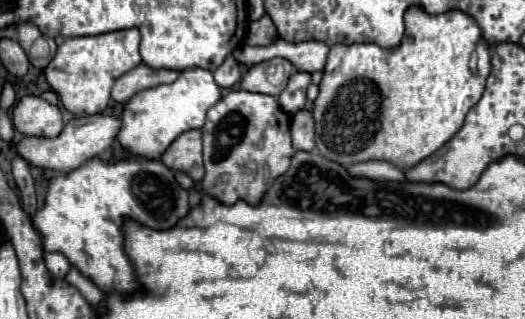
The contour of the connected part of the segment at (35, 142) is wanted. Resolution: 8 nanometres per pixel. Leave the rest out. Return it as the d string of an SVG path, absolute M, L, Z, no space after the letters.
M114 115L74 117L74 119L70 119L66 123L66 127L62 129L62 133L58 137L52 137L52 139L46 139L46 137L24 137L16 145L16 151L18 151L20 157L24 157L28 163L32 163L36 167L68 173L68 171L78 169L88 159L104 153L116 141L116 135L118 135L120 127L122 127L122 121L120 121L120 117L114 117Z

